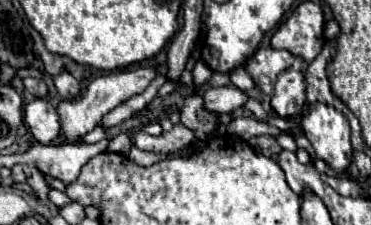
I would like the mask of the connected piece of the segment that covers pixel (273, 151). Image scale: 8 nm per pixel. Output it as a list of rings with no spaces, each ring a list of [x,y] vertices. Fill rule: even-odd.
[[[272,136],[254,137],[248,143],[266,157],[278,156],[278,153],[282,150],[275,137]]]

